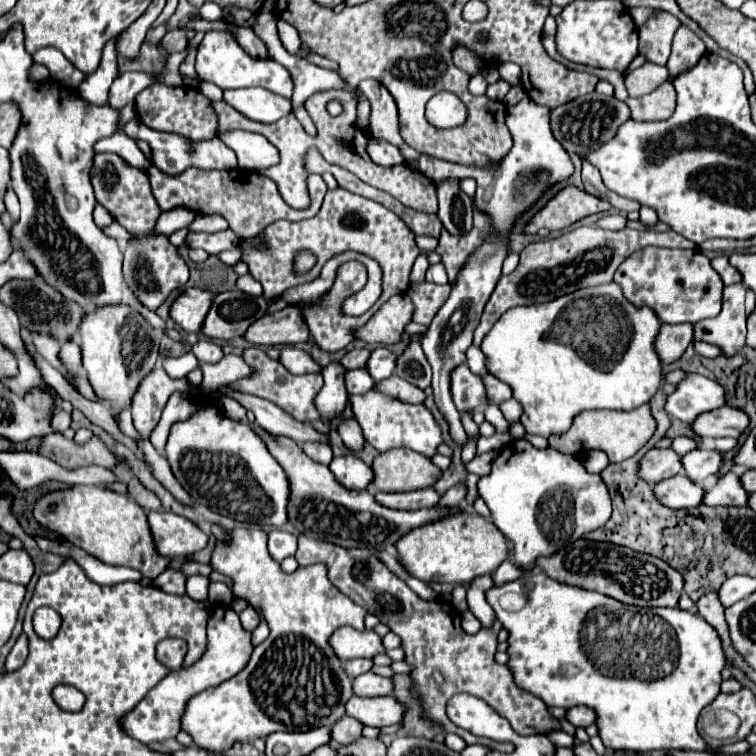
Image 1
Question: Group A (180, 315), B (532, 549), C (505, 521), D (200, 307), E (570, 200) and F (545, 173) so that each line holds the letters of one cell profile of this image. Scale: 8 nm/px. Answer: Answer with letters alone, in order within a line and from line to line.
A D
B C
E
F

